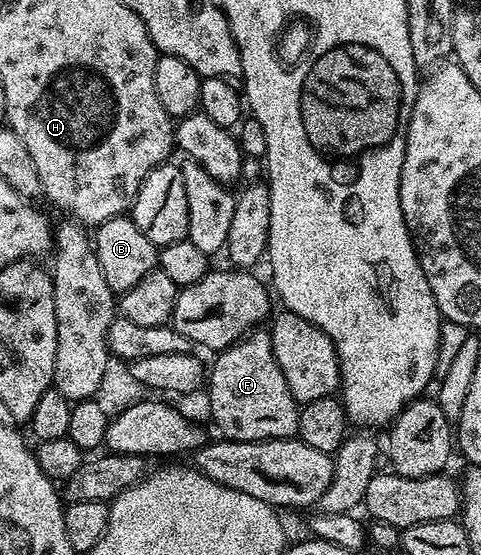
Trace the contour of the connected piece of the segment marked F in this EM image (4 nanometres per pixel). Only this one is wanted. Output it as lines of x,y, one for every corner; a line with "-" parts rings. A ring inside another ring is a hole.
268,329
250,330
244,338
234,346
220,351
217,358
207,370
207,391
209,390
209,414
215,425
221,429
220,437
230,442
258,442
272,438
292,438
297,433
301,411
295,396
291,396
291,388
287,388
287,380
283,380
283,372
275,360
275,352
271,348
271,336

